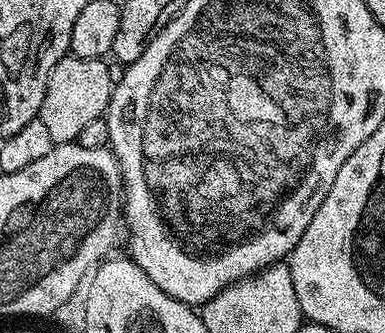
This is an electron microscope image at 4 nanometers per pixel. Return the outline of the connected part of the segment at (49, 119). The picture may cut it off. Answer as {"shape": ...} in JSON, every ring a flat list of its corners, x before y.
{"shape":[[68,53,66,58,57,60,57,64,53,64,53,72,49,72,49,84,45,88,45,100,41,100,41,108,39,109,39,119,49,131,52,143,78,140,88,124,106,115,113,89,113,74,111,78,111,70,106,66,107,64,101,58,78,58,73,53]]}

